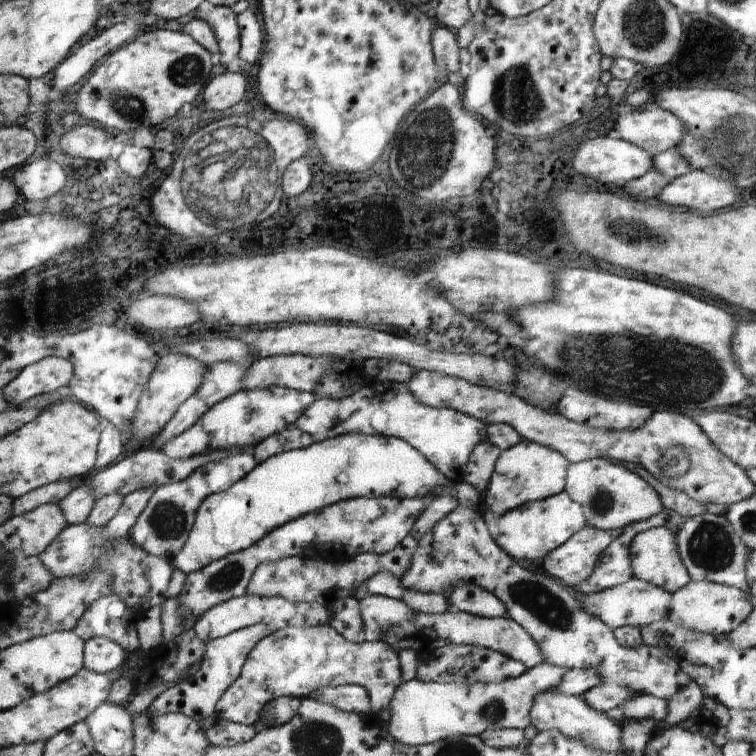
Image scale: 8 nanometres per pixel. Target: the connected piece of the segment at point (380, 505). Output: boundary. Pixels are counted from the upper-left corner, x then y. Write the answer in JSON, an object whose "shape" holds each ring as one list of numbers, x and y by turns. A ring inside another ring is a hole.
{"shape":[[432,497,398,500,398,498,354,498,326,506,326,510,310,512,306,516,286,522,286,525,266,534,256,545,233,553,229,557,212,562,206,569,190,575,186,589,182,592,182,617,185,631,195,629,198,619,214,606,238,596,246,595,250,578,262,562,276,562,282,558,322,558,329,561,343,561,359,553,385,554,394,550,412,532,416,520,421,516]]}

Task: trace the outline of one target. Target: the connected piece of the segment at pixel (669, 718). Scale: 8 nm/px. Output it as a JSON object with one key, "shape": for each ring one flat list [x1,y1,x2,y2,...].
{"shape":[[690,680,667,700,667,715,664,723,667,726,674,726,684,722,691,713,698,712,703,703,703,692,694,682]]}

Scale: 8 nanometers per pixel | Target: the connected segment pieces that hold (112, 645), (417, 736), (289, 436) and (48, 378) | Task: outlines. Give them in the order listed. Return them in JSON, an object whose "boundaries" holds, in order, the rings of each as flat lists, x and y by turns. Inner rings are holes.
{"boundaries":[[[96,637,87,641,85,668,97,673,109,673,124,667,130,655,118,641]],[[542,661,520,677,499,683,439,683,412,679,400,683,393,694,387,710,390,713,387,729,396,741,409,747,457,735,479,737,498,728,525,730,532,724,534,698,553,689,567,670]],[[291,425,279,434,267,437,258,443,254,448,254,458,258,464,268,461,276,454,292,451,295,449,308,448,313,444,313,439,310,434,306,434,302,430,298,430,296,425]],[[49,357,29,365,4,392,11,407,21,407,32,398,71,385,75,376,74,362,63,357]]]}

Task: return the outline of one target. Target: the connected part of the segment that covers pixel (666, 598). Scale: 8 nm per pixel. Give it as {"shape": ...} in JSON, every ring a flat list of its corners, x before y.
{"shape":[[634,576,614,588,583,595,582,598,584,609,596,618,602,619,606,626,613,628,615,631,624,625,641,628,648,626,650,623,658,622,664,618,664,615,668,616,668,612,672,608,672,594,654,583,643,581]]}

